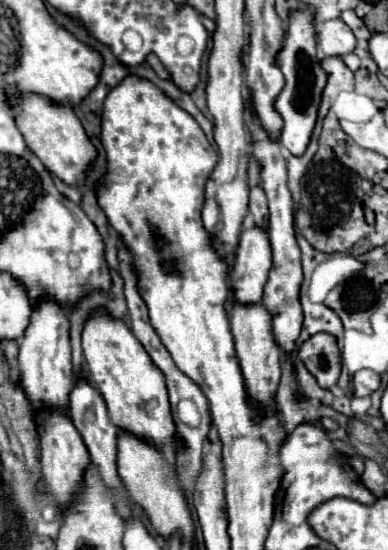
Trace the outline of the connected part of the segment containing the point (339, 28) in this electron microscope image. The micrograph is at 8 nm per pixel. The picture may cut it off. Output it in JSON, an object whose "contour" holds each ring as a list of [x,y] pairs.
{"contour":[[[327,20],[319,26],[319,48],[325,56],[343,56],[353,52],[355,36],[343,20]]]}

